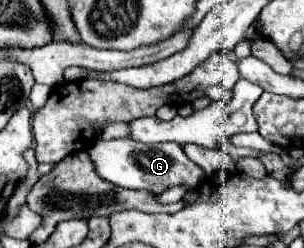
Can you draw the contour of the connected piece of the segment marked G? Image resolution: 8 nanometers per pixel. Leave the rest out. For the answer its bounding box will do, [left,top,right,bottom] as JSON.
[87,139,205,193]

